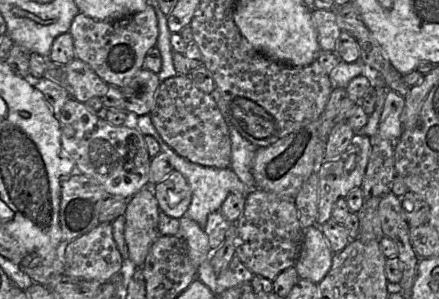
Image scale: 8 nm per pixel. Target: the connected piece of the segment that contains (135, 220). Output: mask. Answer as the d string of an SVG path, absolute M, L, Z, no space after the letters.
M145 186L132 196L124 212L124 238L128 248L128 260L141 267L151 245L159 236L159 206L153 186Z

